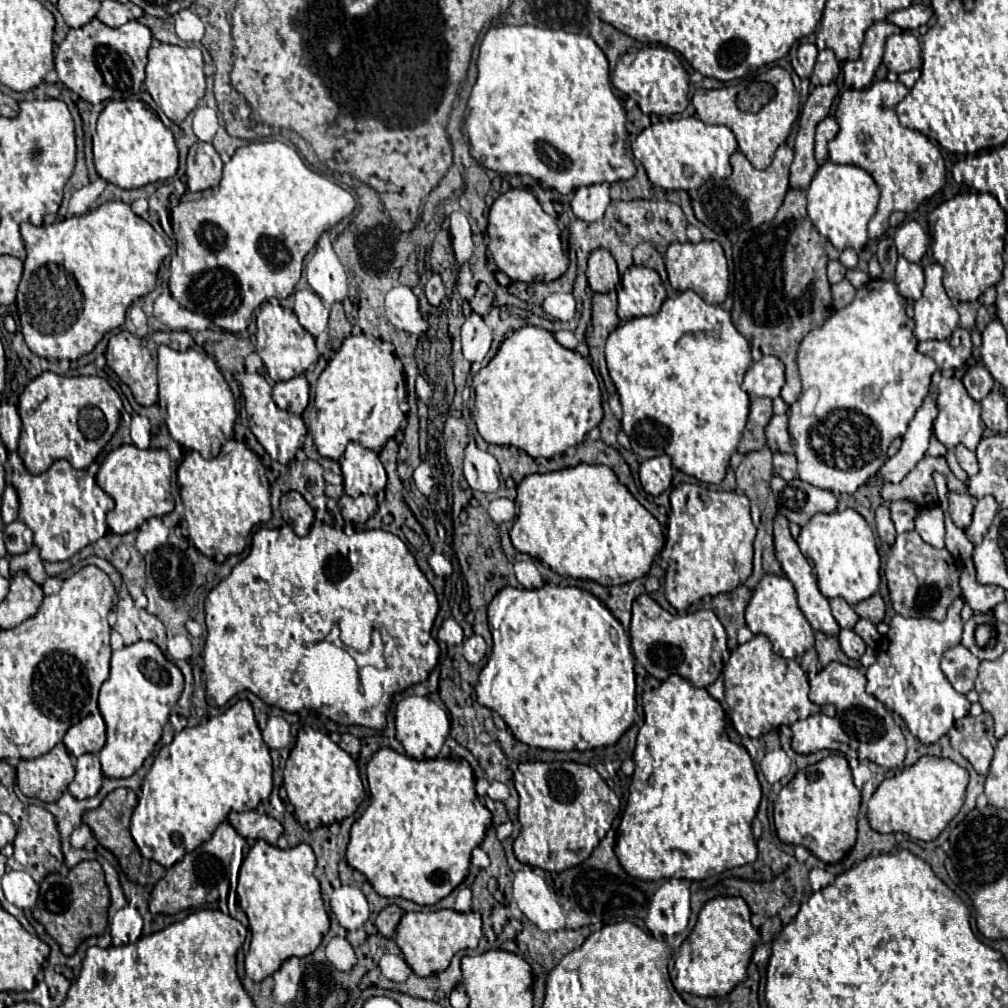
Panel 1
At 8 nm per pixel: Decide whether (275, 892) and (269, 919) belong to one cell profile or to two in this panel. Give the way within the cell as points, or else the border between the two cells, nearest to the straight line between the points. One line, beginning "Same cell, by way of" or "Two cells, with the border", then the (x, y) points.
Same cell, by way of (275, 906)

